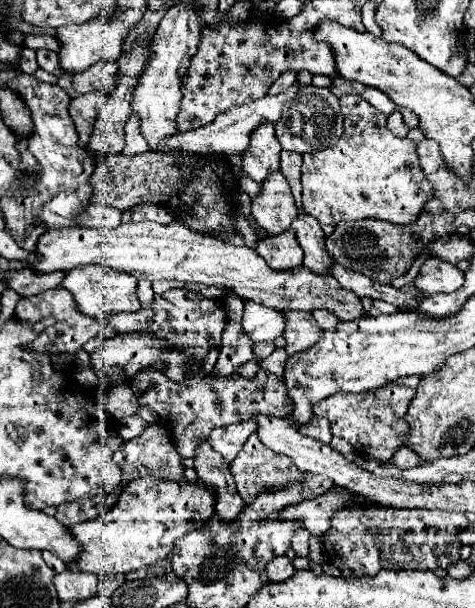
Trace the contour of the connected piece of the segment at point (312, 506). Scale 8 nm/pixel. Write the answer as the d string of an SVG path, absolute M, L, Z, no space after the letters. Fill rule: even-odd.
M332 486L332 490L328 490L316 498L286 506L284 510L280 510L280 518L300 520L312 536L324 536L328 532L332 514L336 514L344 508L358 508L358 506L366 506L366 504L358 502L356 494L352 494L344 488L338 488L338 486Z

